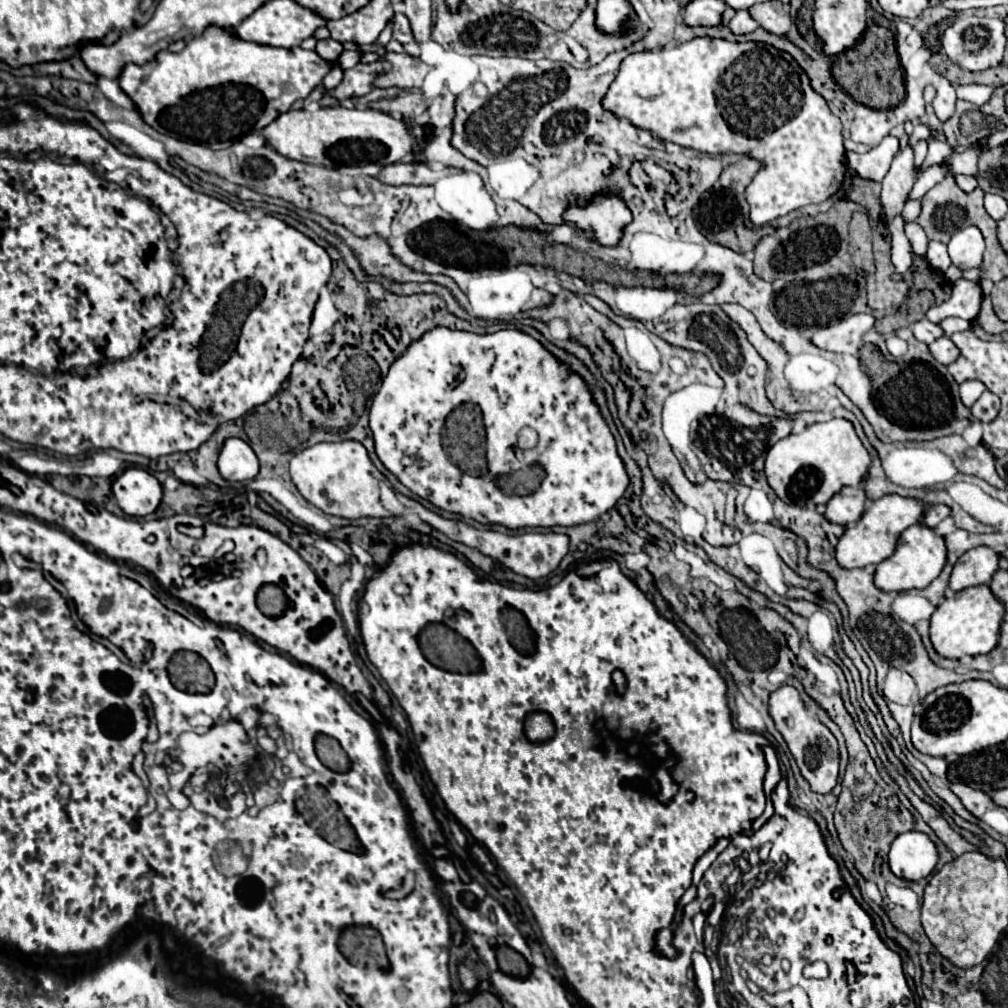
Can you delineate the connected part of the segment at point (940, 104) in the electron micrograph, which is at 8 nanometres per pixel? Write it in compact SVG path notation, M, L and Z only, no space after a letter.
M939 78L937 86L935 86L937 94L933 98L933 108L935 108L935 114L941 122L945 122L947 118L953 116L953 110L955 110L955 102L957 102L957 94L955 94L955 86L947 80L947 78Z

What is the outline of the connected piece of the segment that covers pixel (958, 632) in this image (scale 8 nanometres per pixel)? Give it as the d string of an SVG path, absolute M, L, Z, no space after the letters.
M987 584L955 592L943 604L939 604L935 614L931 616L931 642L935 650L945 658L963 658L965 654L987 654L999 644L999 628L1003 622L1003 614L1005 608L1001 600L991 592Z

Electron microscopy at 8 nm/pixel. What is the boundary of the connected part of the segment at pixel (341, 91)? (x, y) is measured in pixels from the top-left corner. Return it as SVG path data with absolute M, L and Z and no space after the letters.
M377 62L357 64L345 72L341 84L331 94L339 100L351 98L351 96L363 96L373 88L373 80L375 80L375 74L379 74L379 70L383 70L383 68Z

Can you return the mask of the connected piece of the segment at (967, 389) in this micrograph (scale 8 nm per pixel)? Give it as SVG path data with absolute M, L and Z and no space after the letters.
M965 380L961 384L961 400L967 408L973 406L973 402L985 392L985 384L979 382L979 380Z

